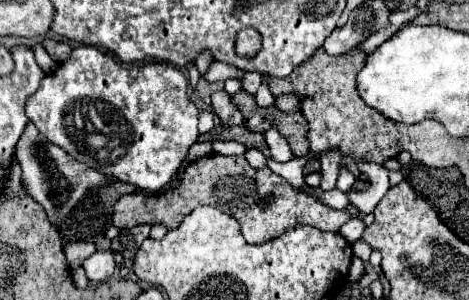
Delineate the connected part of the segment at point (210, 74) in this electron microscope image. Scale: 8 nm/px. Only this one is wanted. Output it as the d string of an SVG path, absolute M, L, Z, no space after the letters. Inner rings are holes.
M215 61L212 63L209 70L203 75L203 77L209 83L225 81L229 78L234 78L242 82L243 75L245 75L245 73L246 72L244 70L237 69L236 67L227 65L223 62Z

